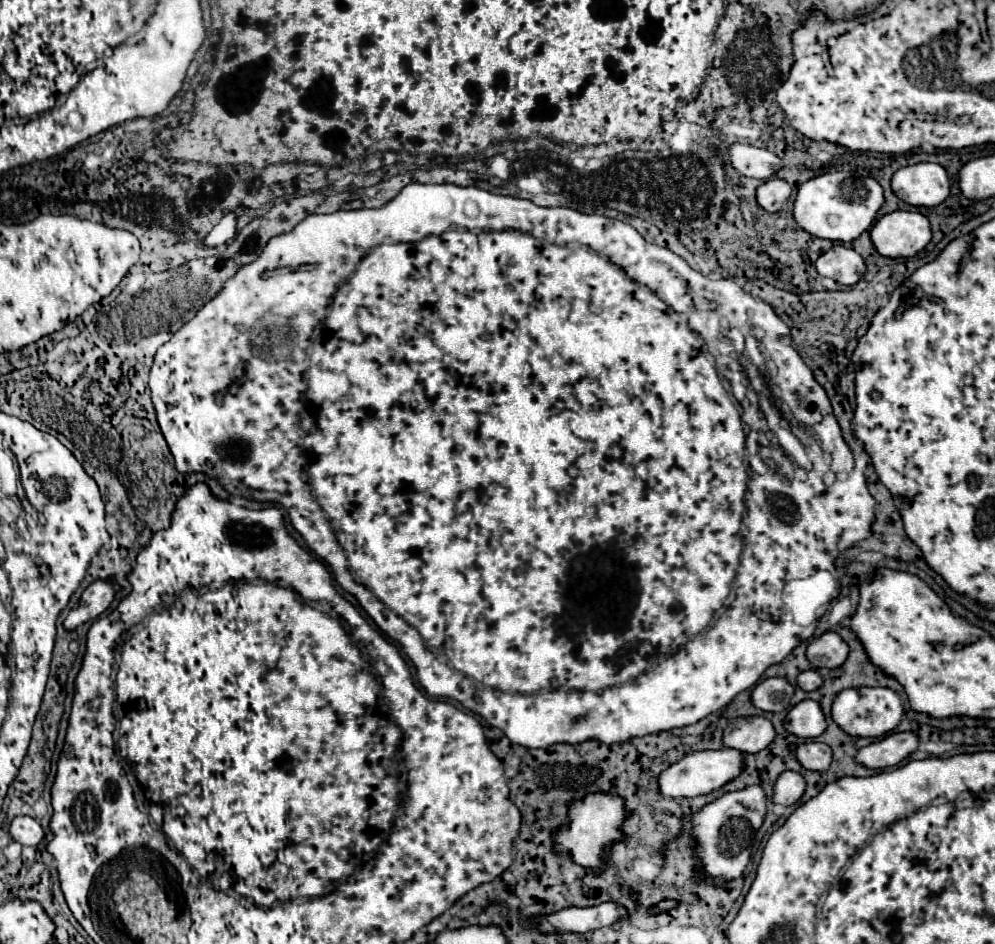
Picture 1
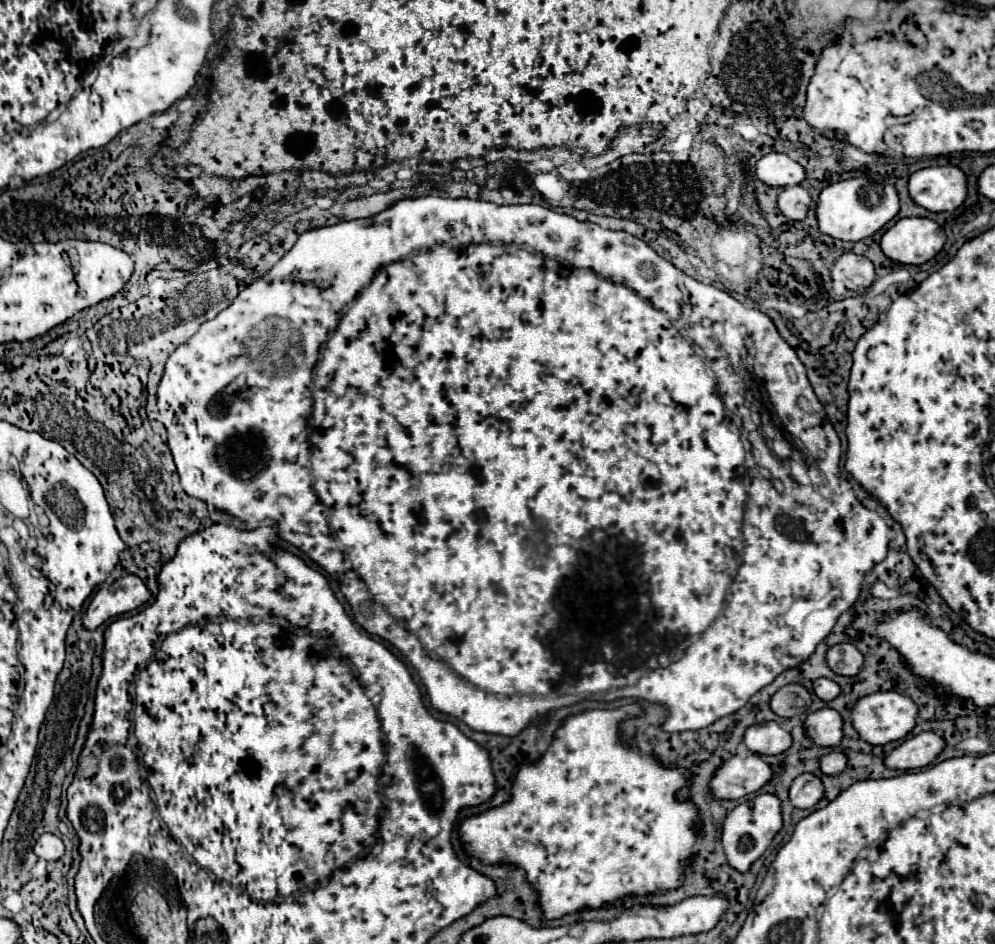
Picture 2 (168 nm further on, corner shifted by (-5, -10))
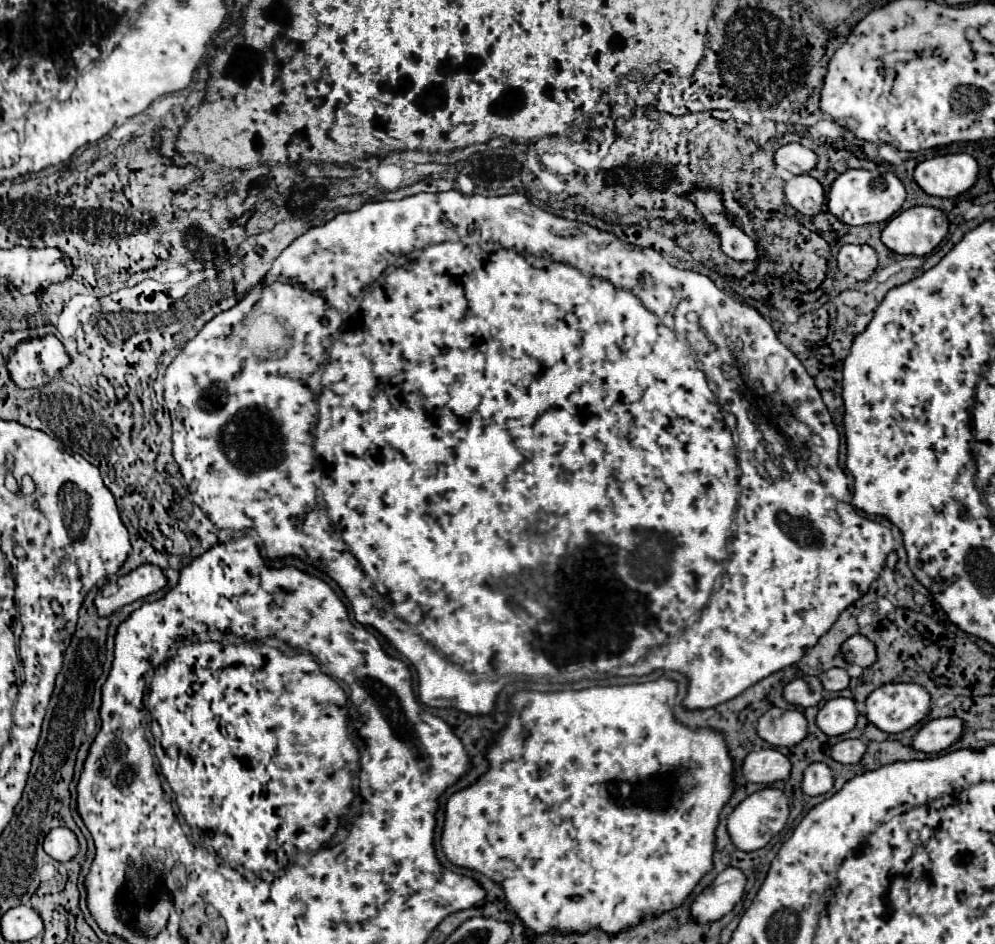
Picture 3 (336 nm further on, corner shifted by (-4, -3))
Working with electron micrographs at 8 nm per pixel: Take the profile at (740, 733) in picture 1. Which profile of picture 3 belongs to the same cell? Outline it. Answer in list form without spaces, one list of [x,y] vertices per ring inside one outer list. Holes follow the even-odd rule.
[[[771,708],[757,722],[757,732],[773,746],[795,746],[807,736],[807,718],[799,710]]]

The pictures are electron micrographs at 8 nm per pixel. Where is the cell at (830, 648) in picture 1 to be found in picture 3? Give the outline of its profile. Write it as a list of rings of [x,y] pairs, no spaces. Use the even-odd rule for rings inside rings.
[[[855,634],[851,636],[845,644],[843,644],[843,652],[845,652],[845,660],[849,660],[851,664],[857,664],[857,666],[871,666],[875,660],[877,660],[877,650],[875,650],[875,644],[861,636],[861,634]]]

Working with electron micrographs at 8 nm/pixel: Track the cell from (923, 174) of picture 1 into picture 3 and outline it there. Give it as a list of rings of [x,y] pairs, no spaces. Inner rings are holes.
[[[945,154],[923,160],[915,168],[915,182],[931,196],[953,198],[969,190],[979,174],[971,154]]]

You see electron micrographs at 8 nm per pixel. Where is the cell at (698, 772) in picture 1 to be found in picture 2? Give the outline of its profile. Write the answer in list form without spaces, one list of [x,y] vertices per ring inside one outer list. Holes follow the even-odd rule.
[[[734,755],[714,771],[708,791],[714,801],[740,799],[756,793],[770,777],[772,769],[758,755]]]

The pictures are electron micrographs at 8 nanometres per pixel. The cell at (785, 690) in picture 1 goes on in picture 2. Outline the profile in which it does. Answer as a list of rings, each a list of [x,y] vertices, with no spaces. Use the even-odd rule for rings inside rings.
[[[784,685],[770,699],[770,709],[784,719],[800,717],[812,705],[812,695],[802,685]]]

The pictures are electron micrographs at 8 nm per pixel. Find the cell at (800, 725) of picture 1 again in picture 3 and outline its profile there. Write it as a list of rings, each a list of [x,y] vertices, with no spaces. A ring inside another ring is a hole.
[[[833,698],[817,714],[817,726],[829,736],[841,736],[857,724],[857,706],[851,698]]]

